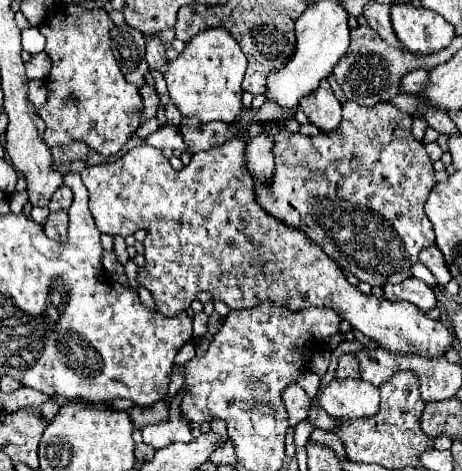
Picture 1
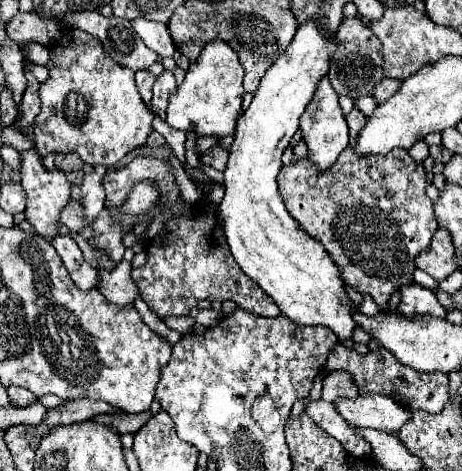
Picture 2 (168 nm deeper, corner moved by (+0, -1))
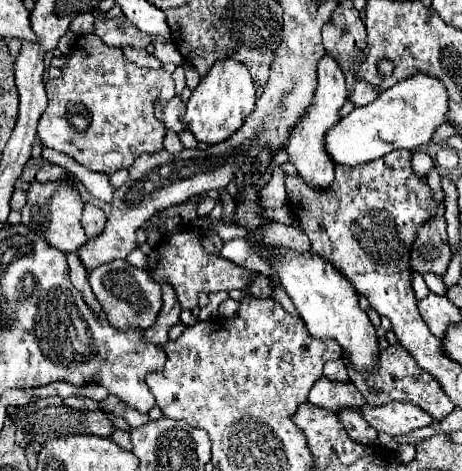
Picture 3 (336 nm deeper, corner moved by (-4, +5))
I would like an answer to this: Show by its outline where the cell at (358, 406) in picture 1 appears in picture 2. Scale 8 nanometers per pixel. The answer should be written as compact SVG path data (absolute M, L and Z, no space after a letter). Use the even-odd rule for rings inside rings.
M360 394L358 398L338 398L334 402L338 414L350 426L374 428L382 432L398 432L410 418L410 412L400 408L392 398L382 394Z

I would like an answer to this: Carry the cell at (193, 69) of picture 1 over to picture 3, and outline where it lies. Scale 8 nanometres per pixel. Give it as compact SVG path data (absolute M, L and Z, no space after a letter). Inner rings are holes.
M218 60L218 64L210 68L210 72L200 80L198 88L192 92L184 120L198 142L218 144L242 128L244 118L254 110L254 104L256 90L248 68L236 60Z

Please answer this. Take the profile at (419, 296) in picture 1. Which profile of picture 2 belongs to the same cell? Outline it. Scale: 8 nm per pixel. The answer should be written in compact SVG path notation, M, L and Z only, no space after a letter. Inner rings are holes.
M408 284L408 286L400 288L398 312L402 316L414 316L414 314L432 314L436 318L446 316L446 310L438 302L436 294L418 284Z

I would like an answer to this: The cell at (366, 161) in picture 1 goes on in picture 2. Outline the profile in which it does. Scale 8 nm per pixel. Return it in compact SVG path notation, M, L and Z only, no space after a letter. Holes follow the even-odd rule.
M354 108L350 114L346 114L346 120L350 126L350 144L338 156L334 166L320 170L308 156L292 160L288 166L282 166L278 174L278 186L286 210L304 232L322 242L324 250L340 268L342 280L360 294L370 294L374 302L384 308L398 288L402 288L404 284L412 284L412 274L416 270L414 260L430 246L438 224L434 222L434 214L430 210L432 200L424 192L428 184L424 164L412 160L408 150L402 148L394 148L384 156L358 156L354 152L354 142L368 118L360 112L360 108Z

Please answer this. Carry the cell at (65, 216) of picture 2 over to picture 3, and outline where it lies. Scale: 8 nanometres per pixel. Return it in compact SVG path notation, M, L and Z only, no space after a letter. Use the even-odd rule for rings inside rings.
M86 204L84 214L82 214L82 226L84 226L88 238L96 238L102 234L102 230L106 226L106 214L98 206Z

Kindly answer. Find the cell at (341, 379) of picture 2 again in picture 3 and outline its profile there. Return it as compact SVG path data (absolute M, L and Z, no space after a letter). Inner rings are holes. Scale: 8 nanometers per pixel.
M322 378L314 384L314 388L310 390L310 404L320 406L320 408L328 408L332 412L340 412L344 408L354 408L360 410L362 406L366 406L364 396L356 390L356 386L352 382L332 382L328 378Z

